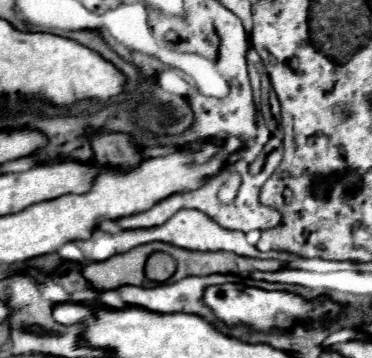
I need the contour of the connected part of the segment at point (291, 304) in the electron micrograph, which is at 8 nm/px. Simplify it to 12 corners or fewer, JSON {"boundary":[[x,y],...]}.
{"boundary":[[244,284],[210,286],[204,302],[228,326],[290,328],[340,312]]}

